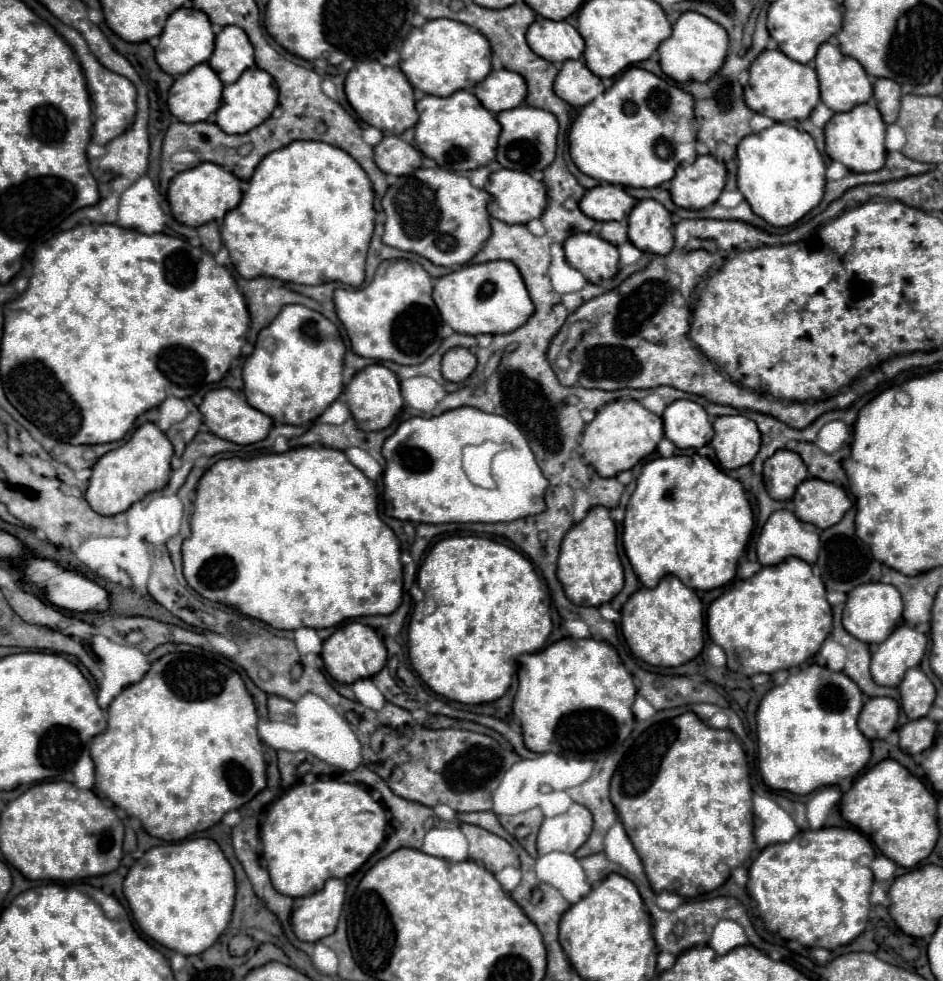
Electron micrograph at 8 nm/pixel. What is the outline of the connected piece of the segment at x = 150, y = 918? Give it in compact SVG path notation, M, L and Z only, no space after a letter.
M198 837L148 849L128 871L124 895L144 935L182 955L198 955L212 947L228 927L236 881L216 841Z

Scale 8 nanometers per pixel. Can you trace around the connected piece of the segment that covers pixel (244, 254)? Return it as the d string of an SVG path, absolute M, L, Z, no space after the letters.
M294 141L262 159L248 181L242 203L226 213L220 233L236 271L244 279L266 275L302 285L340 281L358 287L364 281L366 251L374 231L376 211L372 203L372 183L346 151L322 141Z

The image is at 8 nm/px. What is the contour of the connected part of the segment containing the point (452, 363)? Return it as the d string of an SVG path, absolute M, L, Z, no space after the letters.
M452 347L442 357L442 375L452 383L466 381L474 369L476 369L476 357L470 349Z

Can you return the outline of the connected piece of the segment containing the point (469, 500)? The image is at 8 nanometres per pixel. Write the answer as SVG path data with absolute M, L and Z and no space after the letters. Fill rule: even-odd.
M458 407L438 417L410 417L396 429L394 435L386 439L382 445L382 455L386 459L384 513L388 517L414 523L502 523L536 515L546 509L544 491L548 487L548 479L542 475L522 431L502 415L484 413L476 407ZM484 441L506 441L510 445L510 449L504 449L494 457L494 489L472 485L462 469L462 449Z

